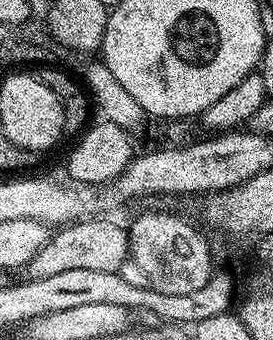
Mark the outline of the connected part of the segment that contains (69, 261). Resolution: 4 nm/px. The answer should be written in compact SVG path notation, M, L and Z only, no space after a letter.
M92 219L90 221L74 221L71 225L56 228L51 237L33 255L33 259L25 267L28 278L49 279L49 275L57 275L61 271L92 270L113 271L118 273L120 267L131 252L131 239L126 228L123 229L111 219Z

